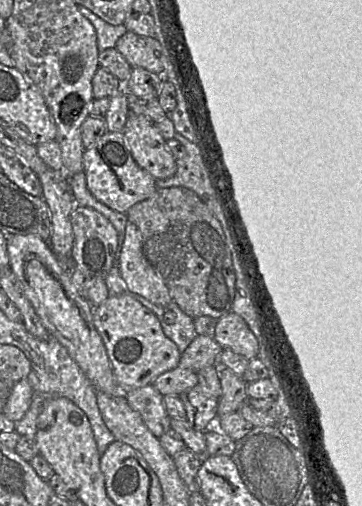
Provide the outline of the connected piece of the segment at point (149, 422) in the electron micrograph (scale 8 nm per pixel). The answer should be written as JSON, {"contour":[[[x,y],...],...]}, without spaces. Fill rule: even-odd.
{"contour":[[[152,384],[126,393],[129,406],[140,414],[144,424],[158,439],[171,429],[172,418],[165,410],[163,397]]]}

